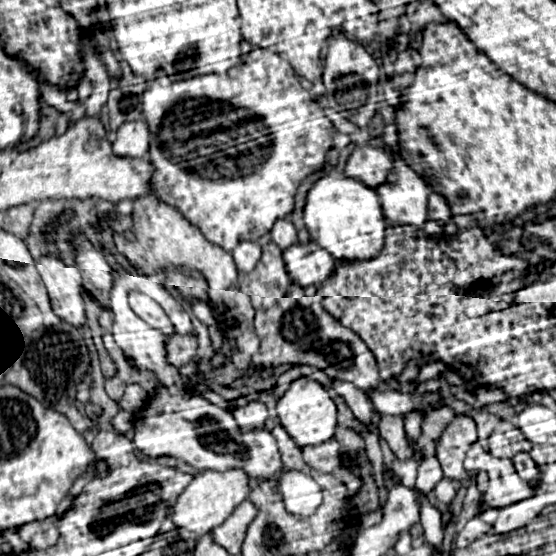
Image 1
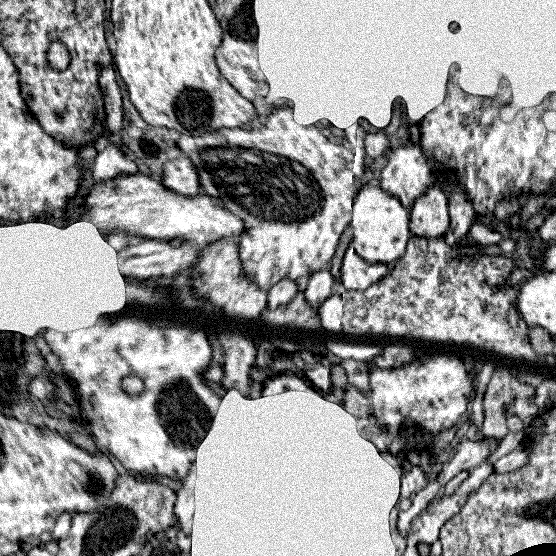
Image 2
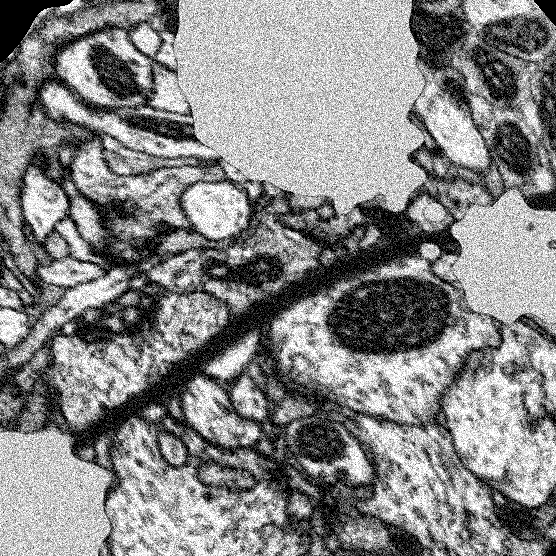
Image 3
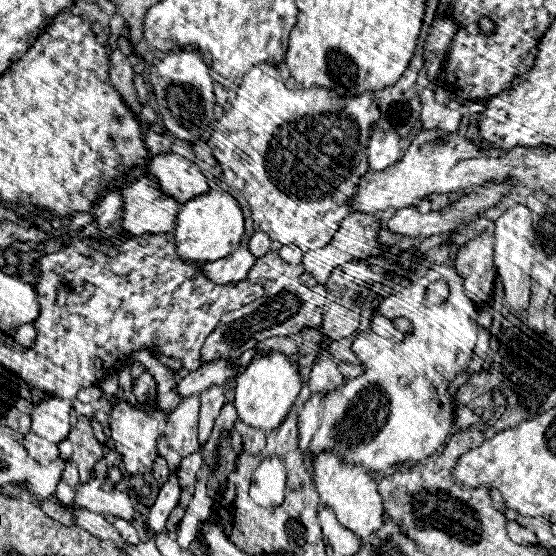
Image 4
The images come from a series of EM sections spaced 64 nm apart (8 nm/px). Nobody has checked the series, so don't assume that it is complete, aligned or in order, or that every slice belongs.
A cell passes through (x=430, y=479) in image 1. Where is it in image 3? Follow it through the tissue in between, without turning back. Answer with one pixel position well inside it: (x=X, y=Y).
(x=56, y=248)

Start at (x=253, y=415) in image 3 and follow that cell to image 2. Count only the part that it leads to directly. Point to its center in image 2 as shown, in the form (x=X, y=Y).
(x=408, y=175)

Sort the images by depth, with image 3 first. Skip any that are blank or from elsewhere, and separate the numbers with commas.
3, 1, 4, 2

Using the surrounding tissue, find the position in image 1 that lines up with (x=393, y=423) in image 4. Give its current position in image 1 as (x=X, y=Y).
(x=185, y=435)

